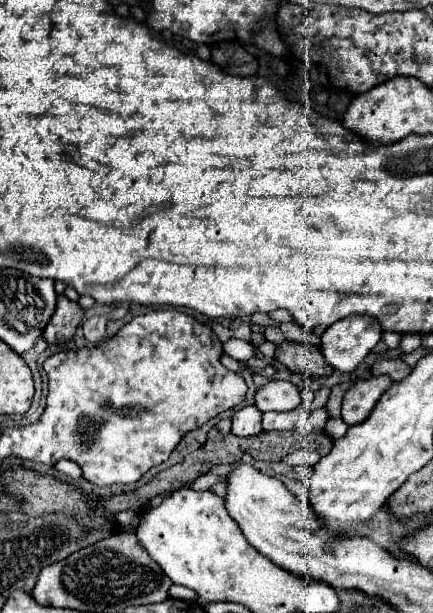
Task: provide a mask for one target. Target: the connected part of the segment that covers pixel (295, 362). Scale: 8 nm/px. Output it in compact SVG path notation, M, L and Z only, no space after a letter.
M285 341L277 345L275 357L279 363L283 363L291 371L299 371L313 377L327 377L331 375L331 367L325 363L321 351L317 345L309 343L297 343L297 341Z

